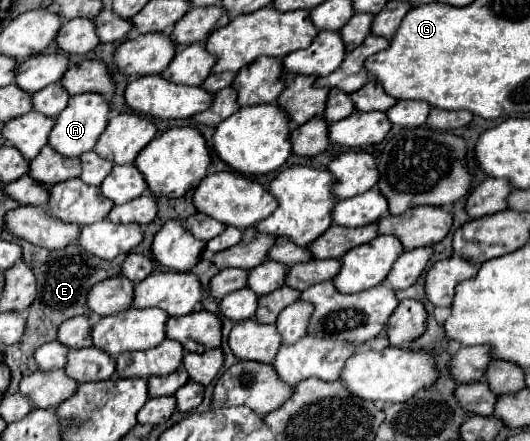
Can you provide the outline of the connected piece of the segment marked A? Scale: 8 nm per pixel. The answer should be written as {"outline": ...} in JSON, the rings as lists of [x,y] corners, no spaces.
{"outline":[[[83,93],[69,97],[67,109],[55,117],[55,127],[51,129],[47,145],[53,151],[59,151],[59,155],[63,157],[79,157],[81,153],[91,151],[107,125],[107,113],[109,113],[109,103],[99,93]]]}

